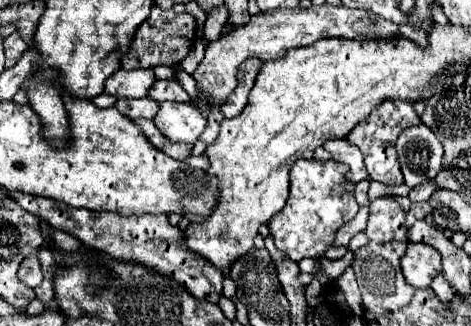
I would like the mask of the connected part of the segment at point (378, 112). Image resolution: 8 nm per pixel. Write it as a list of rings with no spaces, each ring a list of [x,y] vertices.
[[[387,100],[387,102],[381,102],[367,116],[367,120],[359,122],[359,126],[355,126],[349,132],[347,140],[361,148],[371,180],[377,180],[381,184],[401,184],[403,182],[401,166],[399,166],[399,160],[397,160],[397,152],[395,152],[395,140],[401,134],[401,130],[405,130],[409,126],[417,126],[419,122],[421,122],[421,118],[413,110],[411,102],[407,102],[407,100]]]

